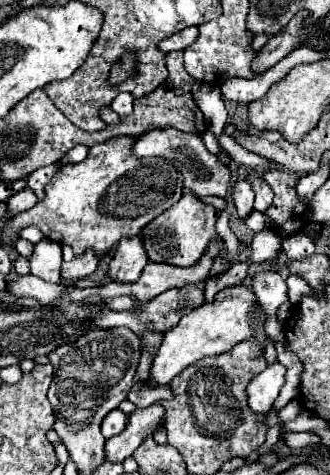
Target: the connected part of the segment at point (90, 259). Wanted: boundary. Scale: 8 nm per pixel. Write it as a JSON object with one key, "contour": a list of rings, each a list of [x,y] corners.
{"contour":[[[86,250],[82,256],[76,256],[70,262],[62,264],[62,278],[64,280],[80,280],[80,278],[88,278],[98,266],[98,258],[94,254],[94,250]]]}

